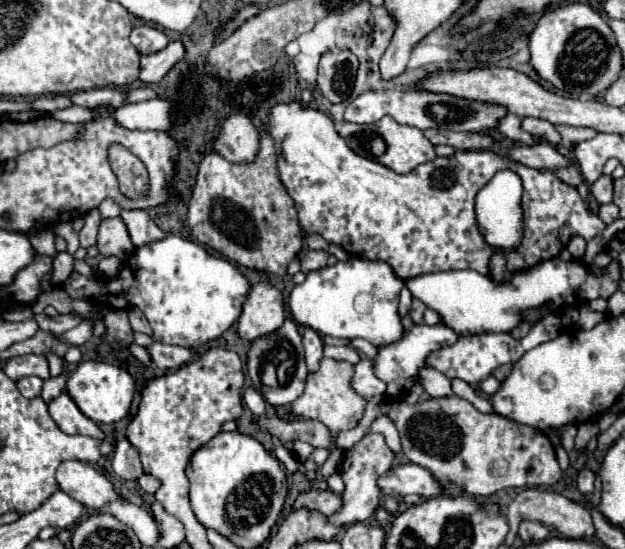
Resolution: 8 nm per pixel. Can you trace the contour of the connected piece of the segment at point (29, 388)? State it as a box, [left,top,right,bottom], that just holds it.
[17,377,43,399]

